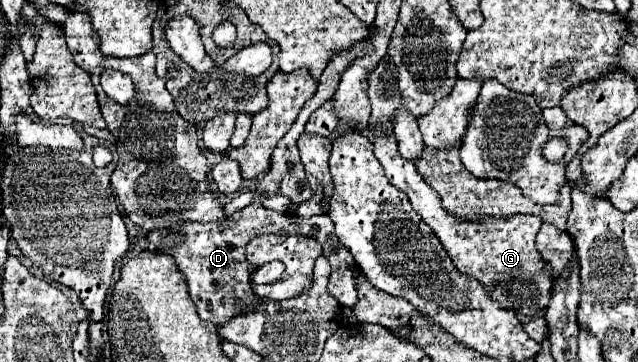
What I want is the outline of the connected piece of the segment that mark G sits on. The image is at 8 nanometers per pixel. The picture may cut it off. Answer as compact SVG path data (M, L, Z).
M377 135L373 145L375 157L383 165L391 185L407 195L413 209L435 231L461 273L479 279L485 285L487 293L491 293L491 297L505 309L517 311L519 319L535 317L547 309L551 299L551 277L549 267L541 263L541 257L535 249L535 235L543 223L539 217L513 215L509 219L485 219L481 223L461 221L459 217L445 213L437 193L429 185L425 185L423 177L415 169L415 163L399 157L397 141L393 141L393 135Z

